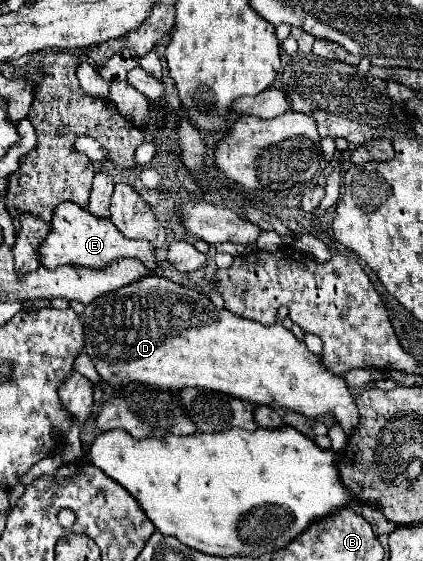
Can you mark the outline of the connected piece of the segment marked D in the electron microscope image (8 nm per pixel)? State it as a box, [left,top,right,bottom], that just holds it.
[83,275,359,435]

